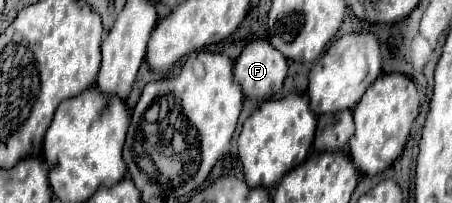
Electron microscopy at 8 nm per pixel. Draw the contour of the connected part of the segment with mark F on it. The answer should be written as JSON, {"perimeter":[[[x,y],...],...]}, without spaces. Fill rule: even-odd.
{"perimeter":[[[266,40],[250,42],[234,66],[234,78],[242,86],[244,96],[260,102],[280,94],[286,72],[286,58]]]}

